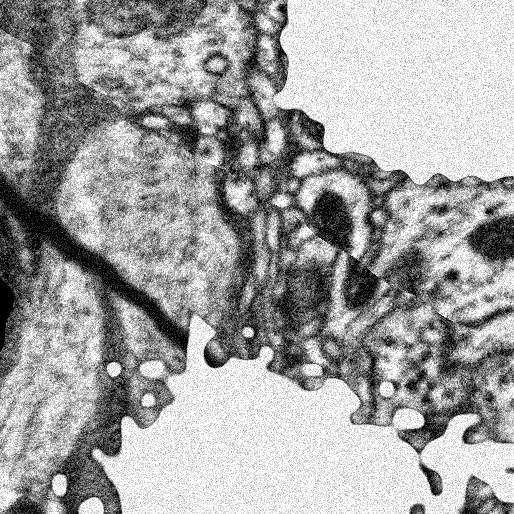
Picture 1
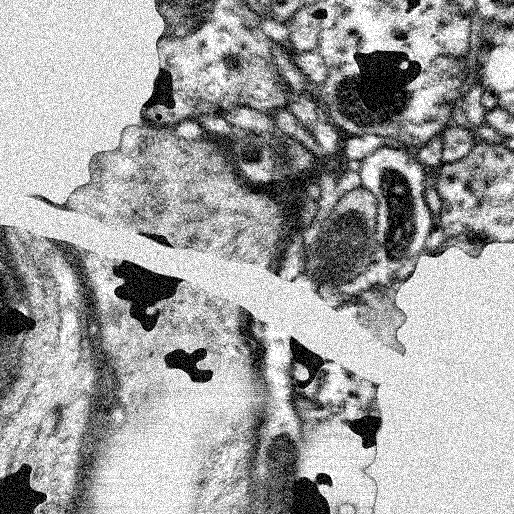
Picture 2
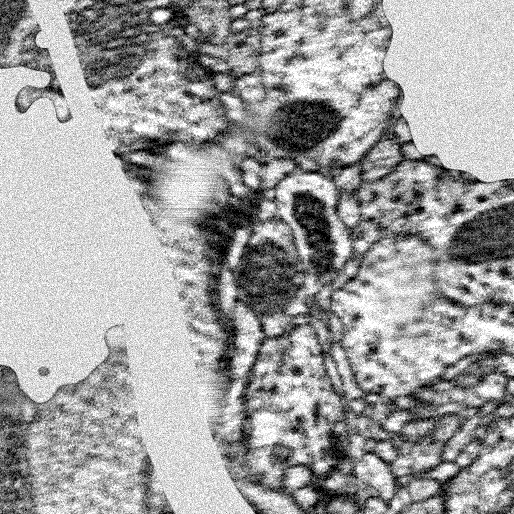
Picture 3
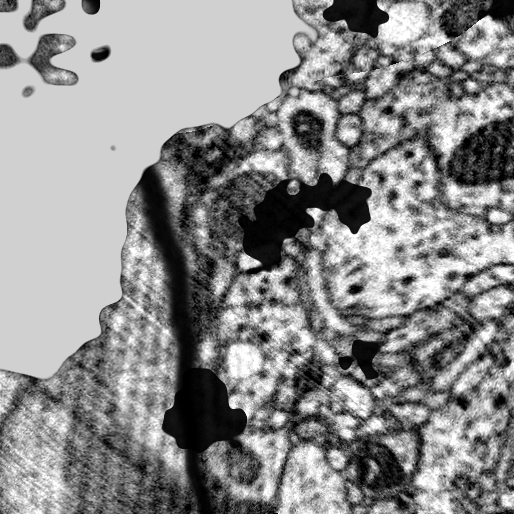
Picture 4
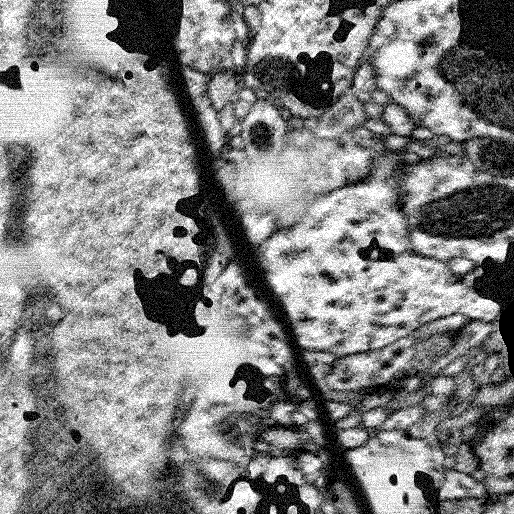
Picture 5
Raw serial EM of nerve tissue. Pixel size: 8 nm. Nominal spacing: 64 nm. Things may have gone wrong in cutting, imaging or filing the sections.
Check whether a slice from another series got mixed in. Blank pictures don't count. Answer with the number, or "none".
none

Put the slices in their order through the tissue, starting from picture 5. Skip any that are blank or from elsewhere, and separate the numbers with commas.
5, 4, 3, 2, 1

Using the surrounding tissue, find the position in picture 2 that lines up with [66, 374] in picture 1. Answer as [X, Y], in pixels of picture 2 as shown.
[46, 441]

